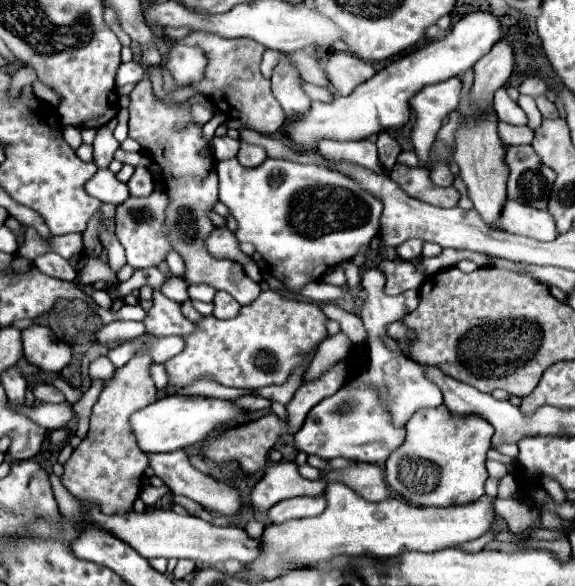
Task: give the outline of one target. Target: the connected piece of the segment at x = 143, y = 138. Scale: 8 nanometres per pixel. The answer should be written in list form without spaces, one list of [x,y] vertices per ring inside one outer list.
[[[138,82],[130,92],[128,106],[128,128],[130,138],[134,138],[146,156],[152,158],[158,166],[162,166],[164,190],[170,196],[170,204],[166,208],[166,228],[170,236],[172,248],[182,256],[186,272],[182,280],[188,284],[208,284],[216,290],[224,290],[232,294],[242,306],[252,304],[260,294],[260,284],[252,282],[240,264],[230,260],[214,260],[210,252],[206,252],[206,236],[214,230],[210,220],[210,212],[218,202],[218,176],[216,162],[208,154],[210,142],[202,136],[202,124],[192,122],[190,100],[180,102],[176,106],[166,104],[156,98],[150,82]]]

